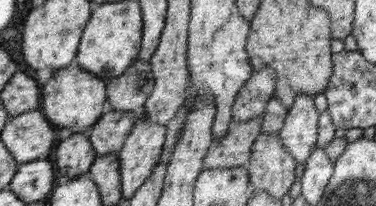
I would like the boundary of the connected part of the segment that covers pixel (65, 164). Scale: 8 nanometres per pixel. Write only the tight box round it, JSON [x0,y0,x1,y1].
[56,132,95,180]

